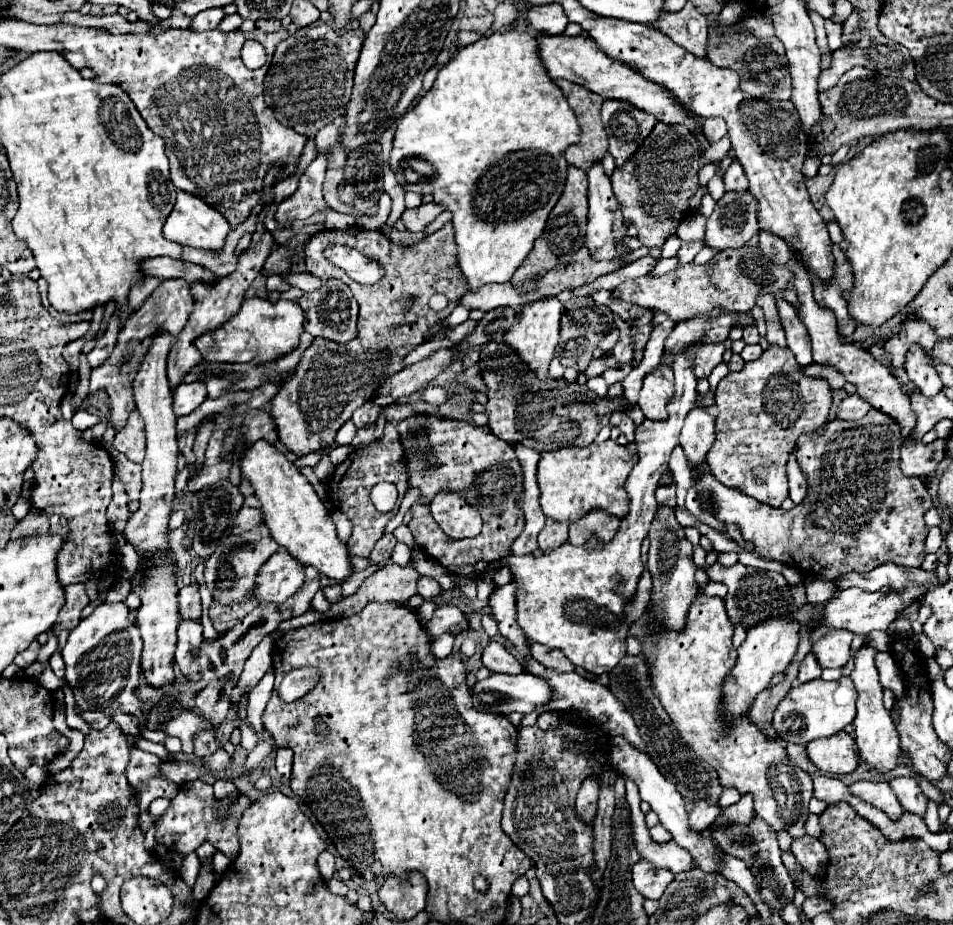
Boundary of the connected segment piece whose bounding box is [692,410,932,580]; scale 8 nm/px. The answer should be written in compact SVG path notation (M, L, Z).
M870 410L870 414L856 422L830 420L822 430L818 430L818 434L802 434L802 438L798 438L796 458L808 480L808 492L802 504L792 510L766 506L740 490L724 486L706 470L692 470L694 490L698 494L708 492L714 518L724 524L736 524L744 540L752 542L762 558L778 560L796 568L804 576L836 580L850 572L870 572L888 562L918 568L924 560L924 538L928 532L924 526L924 514L932 508L932 498L920 478L906 478L902 474L898 466L902 442L904 436L900 434L900 426L894 418L878 410Z

